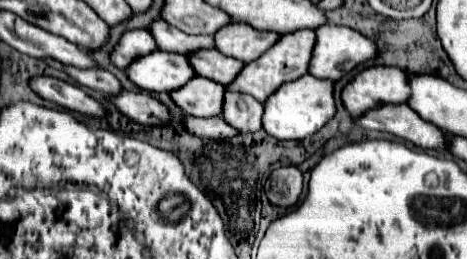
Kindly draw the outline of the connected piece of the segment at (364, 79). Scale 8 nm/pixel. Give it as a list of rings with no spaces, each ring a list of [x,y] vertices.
[[[369,67],[355,75],[343,89],[341,99],[353,117],[361,117],[371,109],[387,103],[401,105],[409,101],[407,73],[397,67]]]

